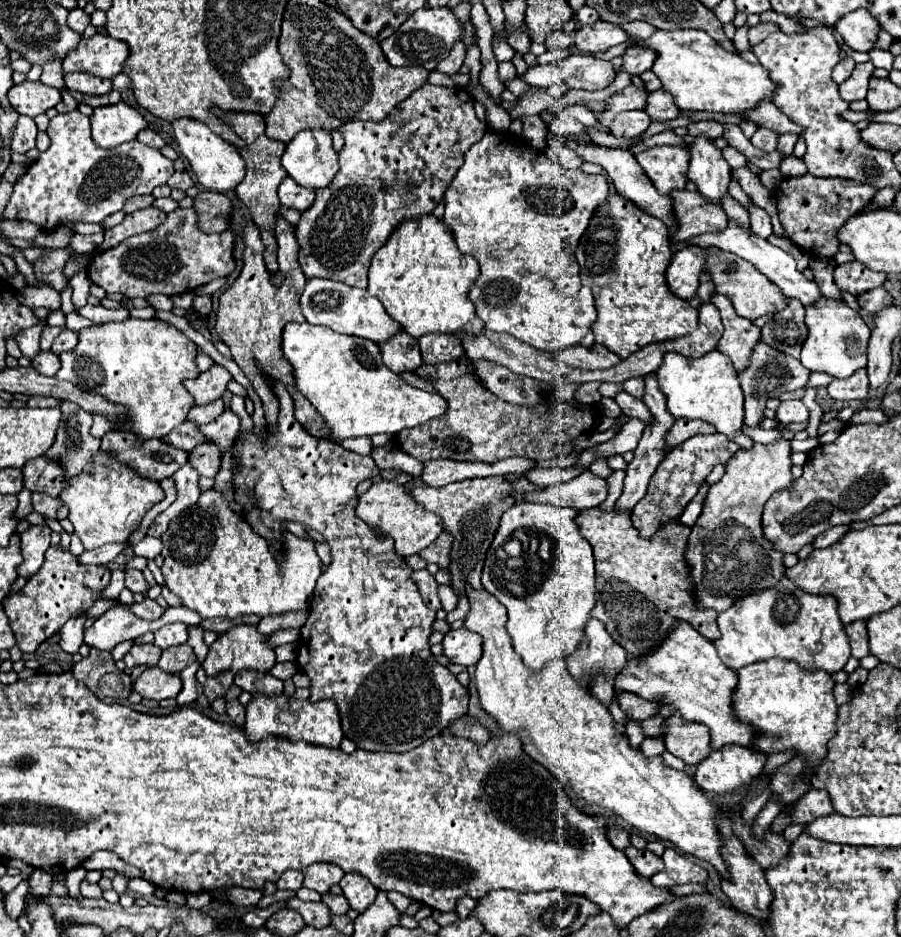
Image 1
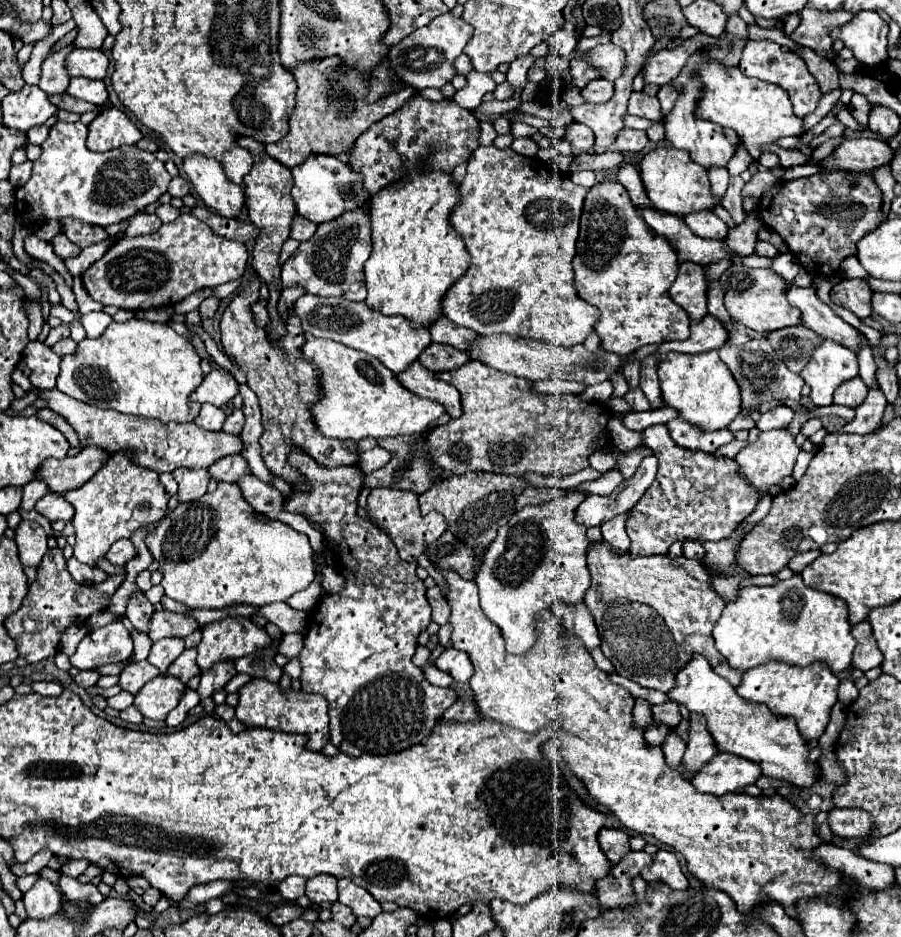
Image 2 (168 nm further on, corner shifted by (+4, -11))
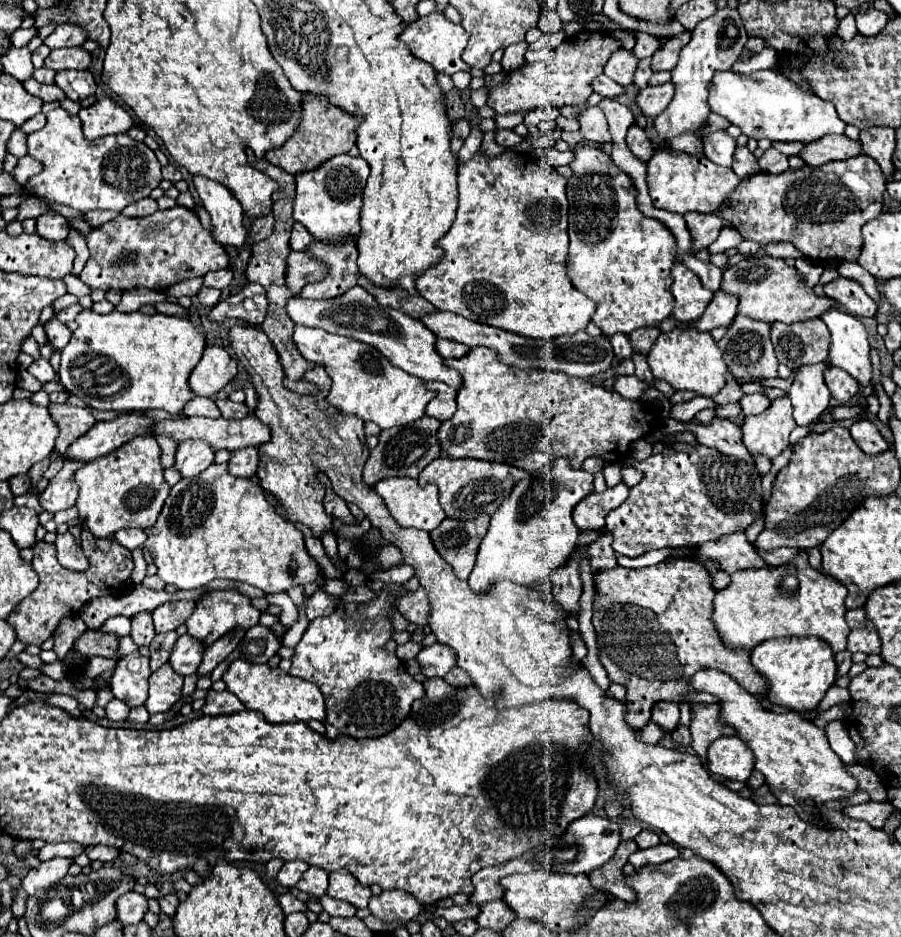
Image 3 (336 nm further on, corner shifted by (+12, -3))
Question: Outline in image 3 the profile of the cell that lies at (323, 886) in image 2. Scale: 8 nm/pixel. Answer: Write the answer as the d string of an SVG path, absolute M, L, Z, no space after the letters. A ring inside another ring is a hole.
M310 866L304 872L304 876L300 878L300 882L296 884L296 888L310 894L310 896L320 898L326 894L326 888L328 888L328 872L324 872L318 866Z

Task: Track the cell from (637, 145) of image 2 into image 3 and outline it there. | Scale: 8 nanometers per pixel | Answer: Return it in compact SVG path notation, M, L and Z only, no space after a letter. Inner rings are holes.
M632 124L628 128L628 148L632 150L632 154L636 154L644 162L648 162L648 158L654 154L654 148L652 148L646 132L638 124Z

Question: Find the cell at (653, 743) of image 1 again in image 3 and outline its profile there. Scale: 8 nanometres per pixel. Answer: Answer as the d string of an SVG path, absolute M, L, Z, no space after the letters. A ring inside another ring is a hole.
M670 558L648 568L614 566L610 570L598 570L594 574L594 588L596 596L592 606L592 624L600 648L600 662L612 682L626 686L628 694L624 719L634 730L641 730L650 722L650 710L654 702L686 702L684 696L690 690L688 686L684 686L684 682L694 674L694 670L700 668L716 668L726 672L750 694L760 694L760 690L764 690L764 680L760 678L760 674L756 674L756 670L752 670L752 664L748 662L750 652L734 652L720 642L720 636L716 634L716 628L710 622L712 600L716 596L716 590L712 588L712 576L700 562L688 558Z

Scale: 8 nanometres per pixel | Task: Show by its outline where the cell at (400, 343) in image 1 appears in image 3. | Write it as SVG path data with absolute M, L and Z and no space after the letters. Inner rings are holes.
M426 381L425 386L436 392L436 398L426 406L426 414L440 422L452 418L452 414L456 412L456 390L444 382Z

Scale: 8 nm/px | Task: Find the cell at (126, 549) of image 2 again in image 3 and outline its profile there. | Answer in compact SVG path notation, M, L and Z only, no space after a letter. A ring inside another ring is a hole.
M130 528L130 530L118 530L114 534L114 540L128 548L128 550L134 550L134 548L142 548L144 542L146 542L146 532L144 530L138 530L138 528Z

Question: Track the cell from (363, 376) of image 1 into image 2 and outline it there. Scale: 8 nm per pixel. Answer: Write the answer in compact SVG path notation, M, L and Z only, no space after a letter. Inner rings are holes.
M306 334L302 354L322 370L320 388L324 398L312 406L312 414L324 436L358 442L366 436L386 438L414 434L424 430L430 422L446 412L442 404L430 398L420 398L406 390L392 370L388 370L380 360L366 352L358 352L340 342Z

